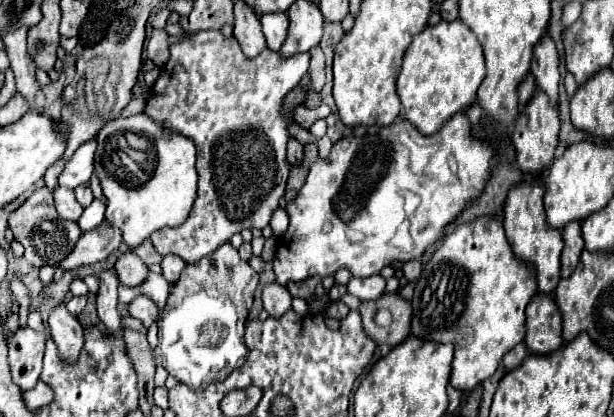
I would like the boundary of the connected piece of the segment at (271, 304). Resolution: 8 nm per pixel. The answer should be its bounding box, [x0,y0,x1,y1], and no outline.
[261,282,291,316]

